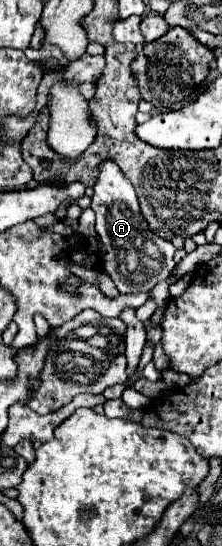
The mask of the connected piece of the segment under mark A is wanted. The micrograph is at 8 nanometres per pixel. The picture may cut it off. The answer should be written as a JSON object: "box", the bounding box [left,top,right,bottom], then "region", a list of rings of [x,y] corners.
{"box":[91,159,175,293],"region":[[[105,159],[99,165],[99,175],[93,191],[95,193],[91,197],[93,199],[91,209],[97,215],[95,229],[103,243],[101,249],[103,271],[113,279],[113,283],[121,293],[137,293],[137,291],[147,293],[155,283],[163,281],[175,269],[175,261],[173,261],[175,247],[171,245],[171,241],[157,237],[147,227],[139,211],[137,195],[131,181],[111,159]]]}

